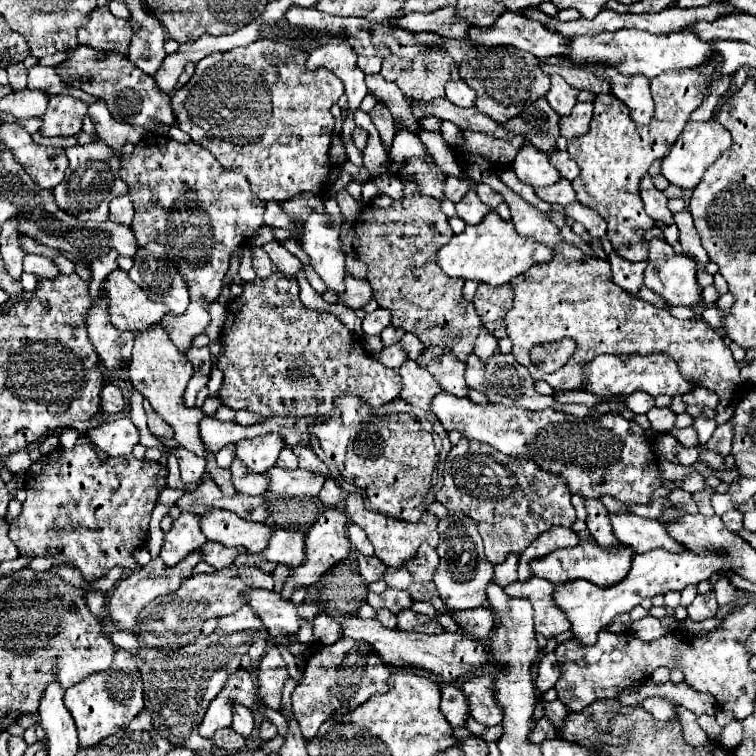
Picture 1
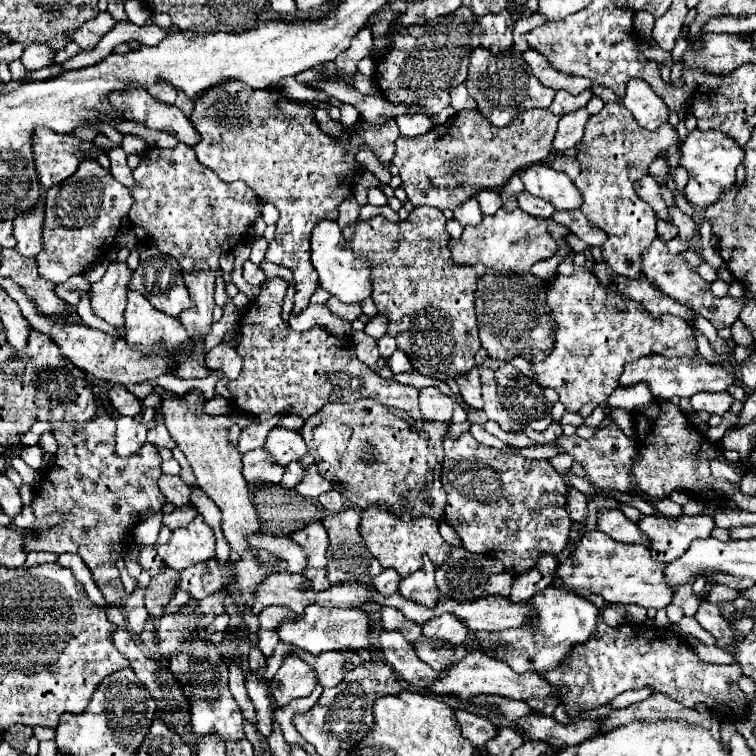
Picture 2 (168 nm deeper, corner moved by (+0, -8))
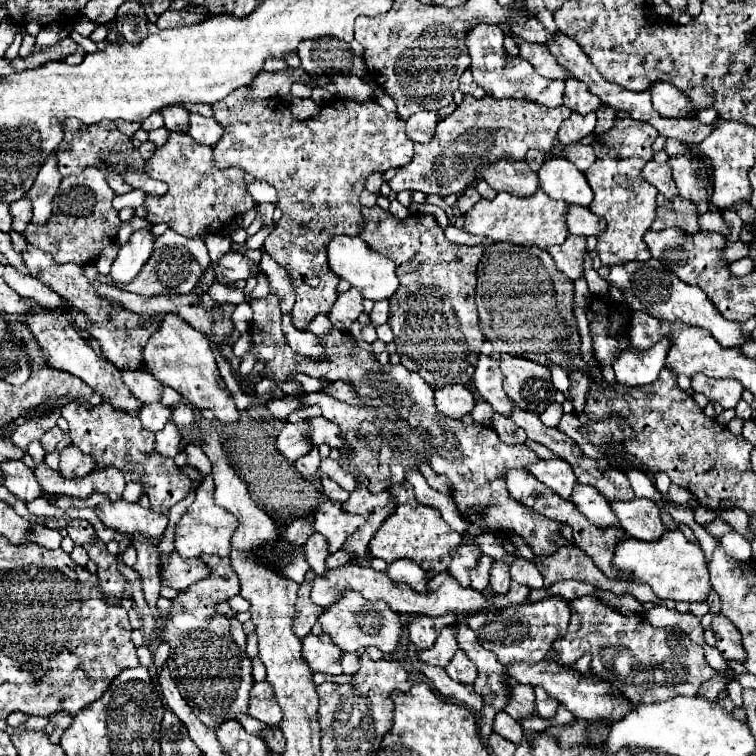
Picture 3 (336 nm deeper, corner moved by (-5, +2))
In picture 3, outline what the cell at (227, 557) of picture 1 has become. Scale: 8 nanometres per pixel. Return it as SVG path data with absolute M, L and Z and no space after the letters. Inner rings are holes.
M171 554L165 562L165 558L159 562L161 566L161 578L165 586L175 588L177 592L185 590L187 586L207 578L211 570L207 570L207 564L201 558L187 558L183 560L179 554Z

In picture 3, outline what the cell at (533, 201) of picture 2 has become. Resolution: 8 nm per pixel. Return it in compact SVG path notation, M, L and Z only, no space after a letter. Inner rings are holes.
M499 160L497 164L485 166L481 170L483 180L493 186L497 192L511 192L515 196L529 196L537 190L537 180L529 170L527 162L507 162Z

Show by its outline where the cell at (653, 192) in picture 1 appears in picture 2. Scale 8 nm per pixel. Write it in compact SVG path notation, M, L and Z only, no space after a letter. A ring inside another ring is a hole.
M648 174L648 176L642 176L640 180L636 180L634 190L636 190L636 194L638 194L642 200L646 200L646 202L654 208L656 218L660 218L660 220L666 220L666 218L668 218L668 206L666 206L666 202L662 200L660 184L658 184L650 174Z

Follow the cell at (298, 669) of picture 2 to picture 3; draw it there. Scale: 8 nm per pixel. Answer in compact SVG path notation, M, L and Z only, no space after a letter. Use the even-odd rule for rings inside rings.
M307 634L303 638L303 650L301 650L307 666L311 672L321 672L321 674L341 674L339 658L341 658L341 648L331 642L327 634Z

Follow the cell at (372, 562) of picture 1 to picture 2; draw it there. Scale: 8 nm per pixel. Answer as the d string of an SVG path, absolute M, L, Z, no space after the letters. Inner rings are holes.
M388 568L388 570L384 570L380 576L376 576L376 578L372 580L372 584L374 584L374 588L376 588L382 596L392 596L392 594L398 592L400 580L402 580L402 576L400 576L398 572L394 572L394 570Z

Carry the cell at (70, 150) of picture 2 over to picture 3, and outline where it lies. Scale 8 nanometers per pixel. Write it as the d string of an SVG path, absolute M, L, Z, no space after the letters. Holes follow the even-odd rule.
M67 118L67 122L63 122L63 142L59 144L59 148L53 154L57 158L57 168L59 168L61 176L79 174L79 170L83 170L85 166L101 164L101 172L109 174L113 170L123 172L127 166L143 170L143 164L145 164L145 160L139 156L137 148L133 146L131 138L121 134L111 120L103 120L99 124L87 126L87 124L79 122L77 118Z

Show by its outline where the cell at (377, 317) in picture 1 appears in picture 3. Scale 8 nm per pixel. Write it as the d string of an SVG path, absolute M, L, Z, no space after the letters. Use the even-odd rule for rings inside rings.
M379 300L379 302L375 302L375 306L373 306L369 318L371 318L371 322L373 322L375 326L385 324L385 322L389 320L389 302L387 302L387 300Z

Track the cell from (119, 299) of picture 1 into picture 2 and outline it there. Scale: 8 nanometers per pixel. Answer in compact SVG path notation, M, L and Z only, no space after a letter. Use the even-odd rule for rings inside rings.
M130 292L130 296L128 296L128 304L126 304L126 310L124 310L124 326L126 326L126 342L130 346L140 344L142 356L152 356L156 352L156 348L162 348L166 352L180 352L180 350L192 346L192 340L190 340L188 332L184 330L182 322L178 318L172 318L172 316L156 310L138 292Z

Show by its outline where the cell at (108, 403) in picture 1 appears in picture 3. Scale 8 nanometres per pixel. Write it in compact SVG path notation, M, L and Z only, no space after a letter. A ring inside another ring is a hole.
M123 370L123 382L131 390L131 394L141 402L141 404L151 404L159 402L163 384L153 378L149 372L139 372L139 370Z

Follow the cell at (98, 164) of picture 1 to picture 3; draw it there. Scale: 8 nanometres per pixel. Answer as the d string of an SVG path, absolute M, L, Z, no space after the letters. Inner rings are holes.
M95 166L83 170L77 176L69 176L61 180L49 222L35 226L33 230L25 230L25 238L43 252L51 254L55 262L75 262L77 266L85 266L91 260L97 260L101 250L113 244L113 240L117 238L121 220L119 212L111 206L111 200L115 196L117 194L107 184L103 172Z

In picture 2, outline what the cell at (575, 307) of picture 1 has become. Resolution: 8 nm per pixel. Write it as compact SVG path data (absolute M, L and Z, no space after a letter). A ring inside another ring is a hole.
M572 256L558 266L556 278L546 282L548 306L556 322L556 346L544 362L532 364L536 382L542 388L556 390L568 412L578 412L586 402L606 402L616 390L626 362L650 354L662 354L666 358L698 354L694 336L684 320L676 316L654 318L636 308L632 300L622 300L616 292L606 292L590 270L574 268Z

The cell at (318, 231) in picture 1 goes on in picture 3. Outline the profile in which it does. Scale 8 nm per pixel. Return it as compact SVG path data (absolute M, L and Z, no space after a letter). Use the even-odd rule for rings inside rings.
M335 236L335 238L331 238L331 242L327 244L327 256L329 256L329 268L339 278L347 280L353 288L357 288L363 298L385 300L385 298L391 298L395 294L395 290L399 288L399 282L395 276L395 264L387 256L375 252L359 236Z

